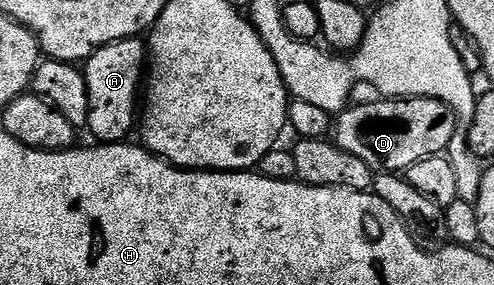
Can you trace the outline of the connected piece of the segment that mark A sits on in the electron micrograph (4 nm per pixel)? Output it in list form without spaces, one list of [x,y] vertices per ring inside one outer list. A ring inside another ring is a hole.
[[[138,37],[121,39],[98,49],[88,57],[83,78],[89,87],[89,119],[87,129],[99,143],[123,143],[128,140],[131,128],[137,125],[137,110],[141,105],[141,86],[145,81],[145,66],[149,49]]]

